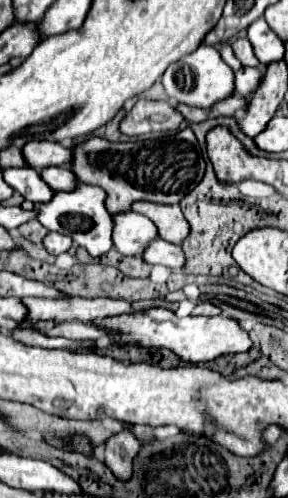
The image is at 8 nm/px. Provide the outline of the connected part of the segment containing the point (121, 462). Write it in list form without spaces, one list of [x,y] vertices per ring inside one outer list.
[[[121,430],[105,442],[103,462],[111,468],[111,472],[115,472],[115,476],[127,480],[127,476],[131,476],[131,460],[135,458],[135,452],[139,452],[139,446],[141,444],[131,430]]]

